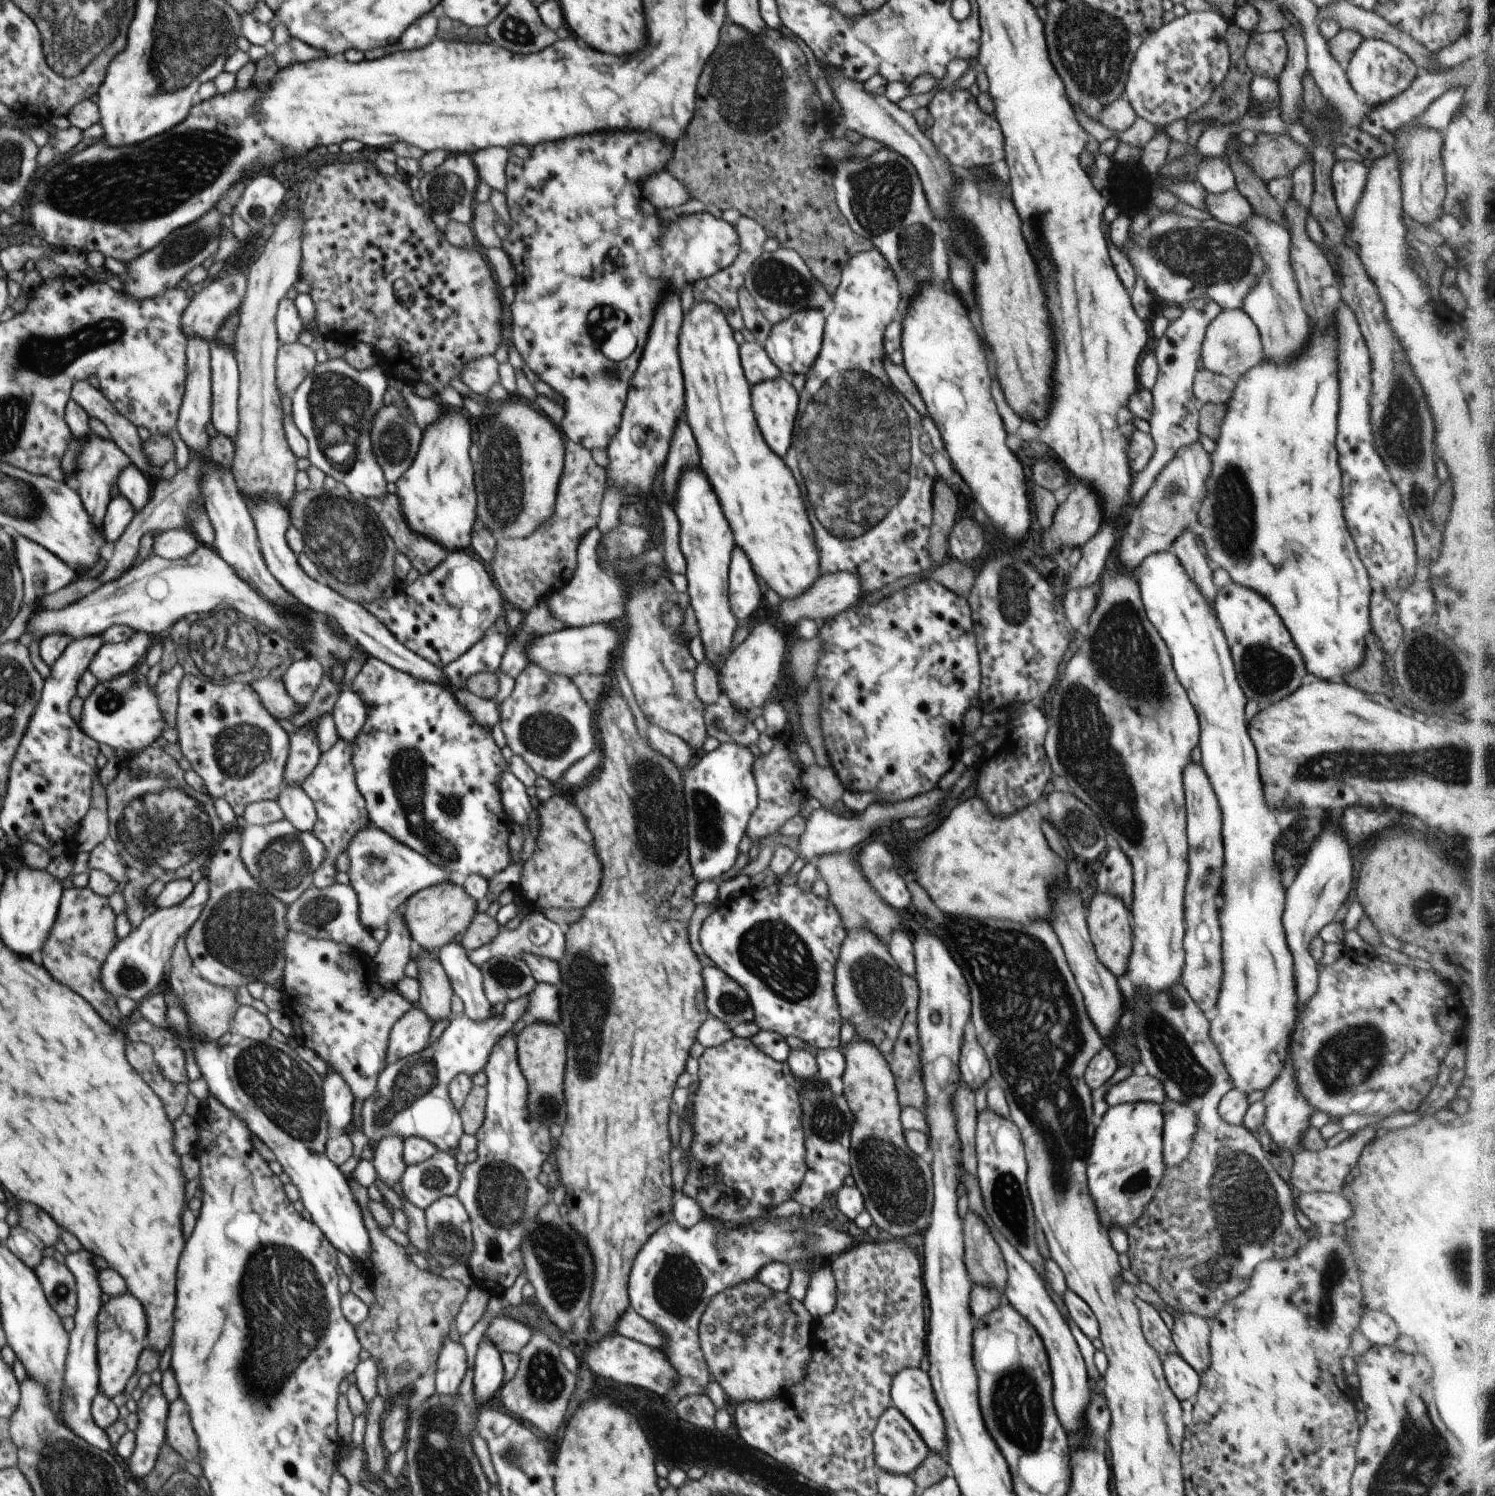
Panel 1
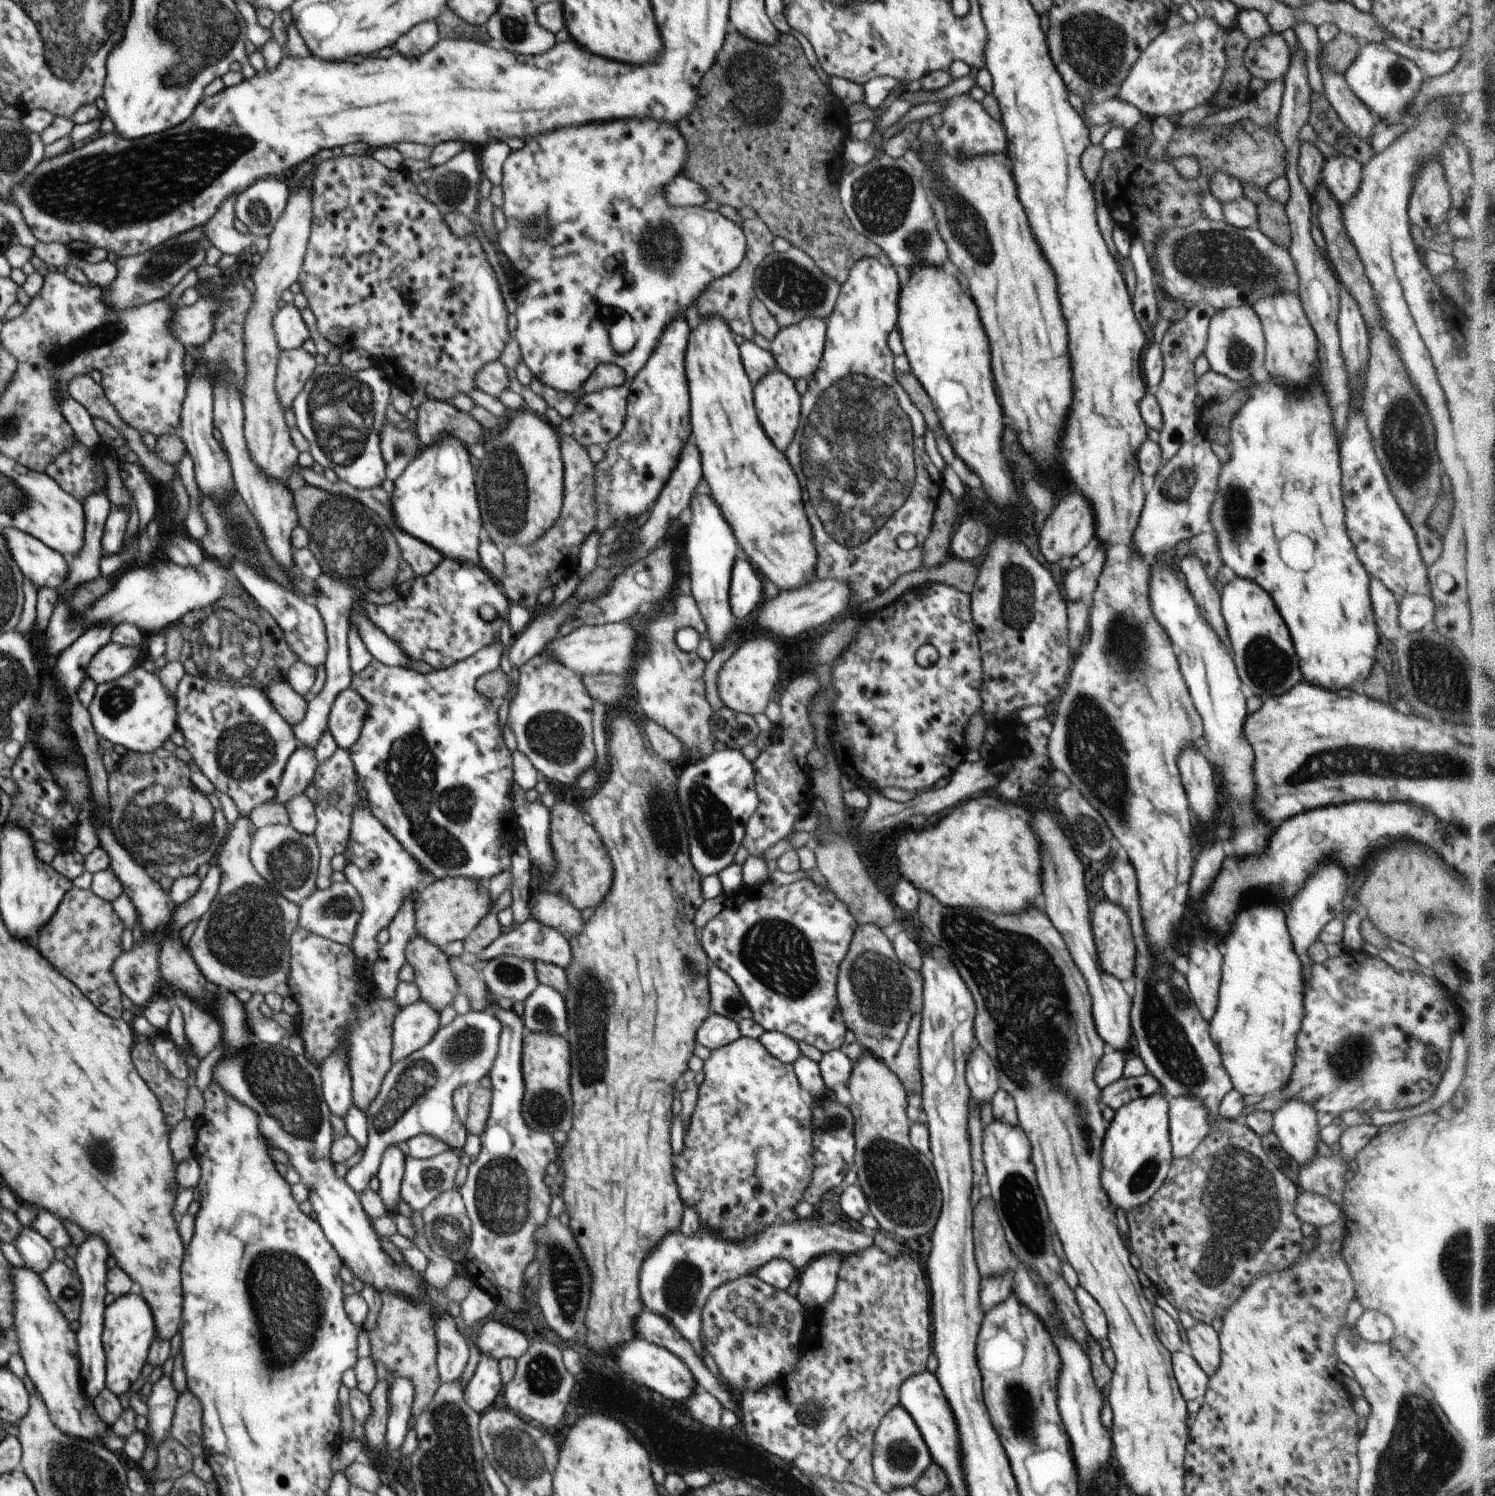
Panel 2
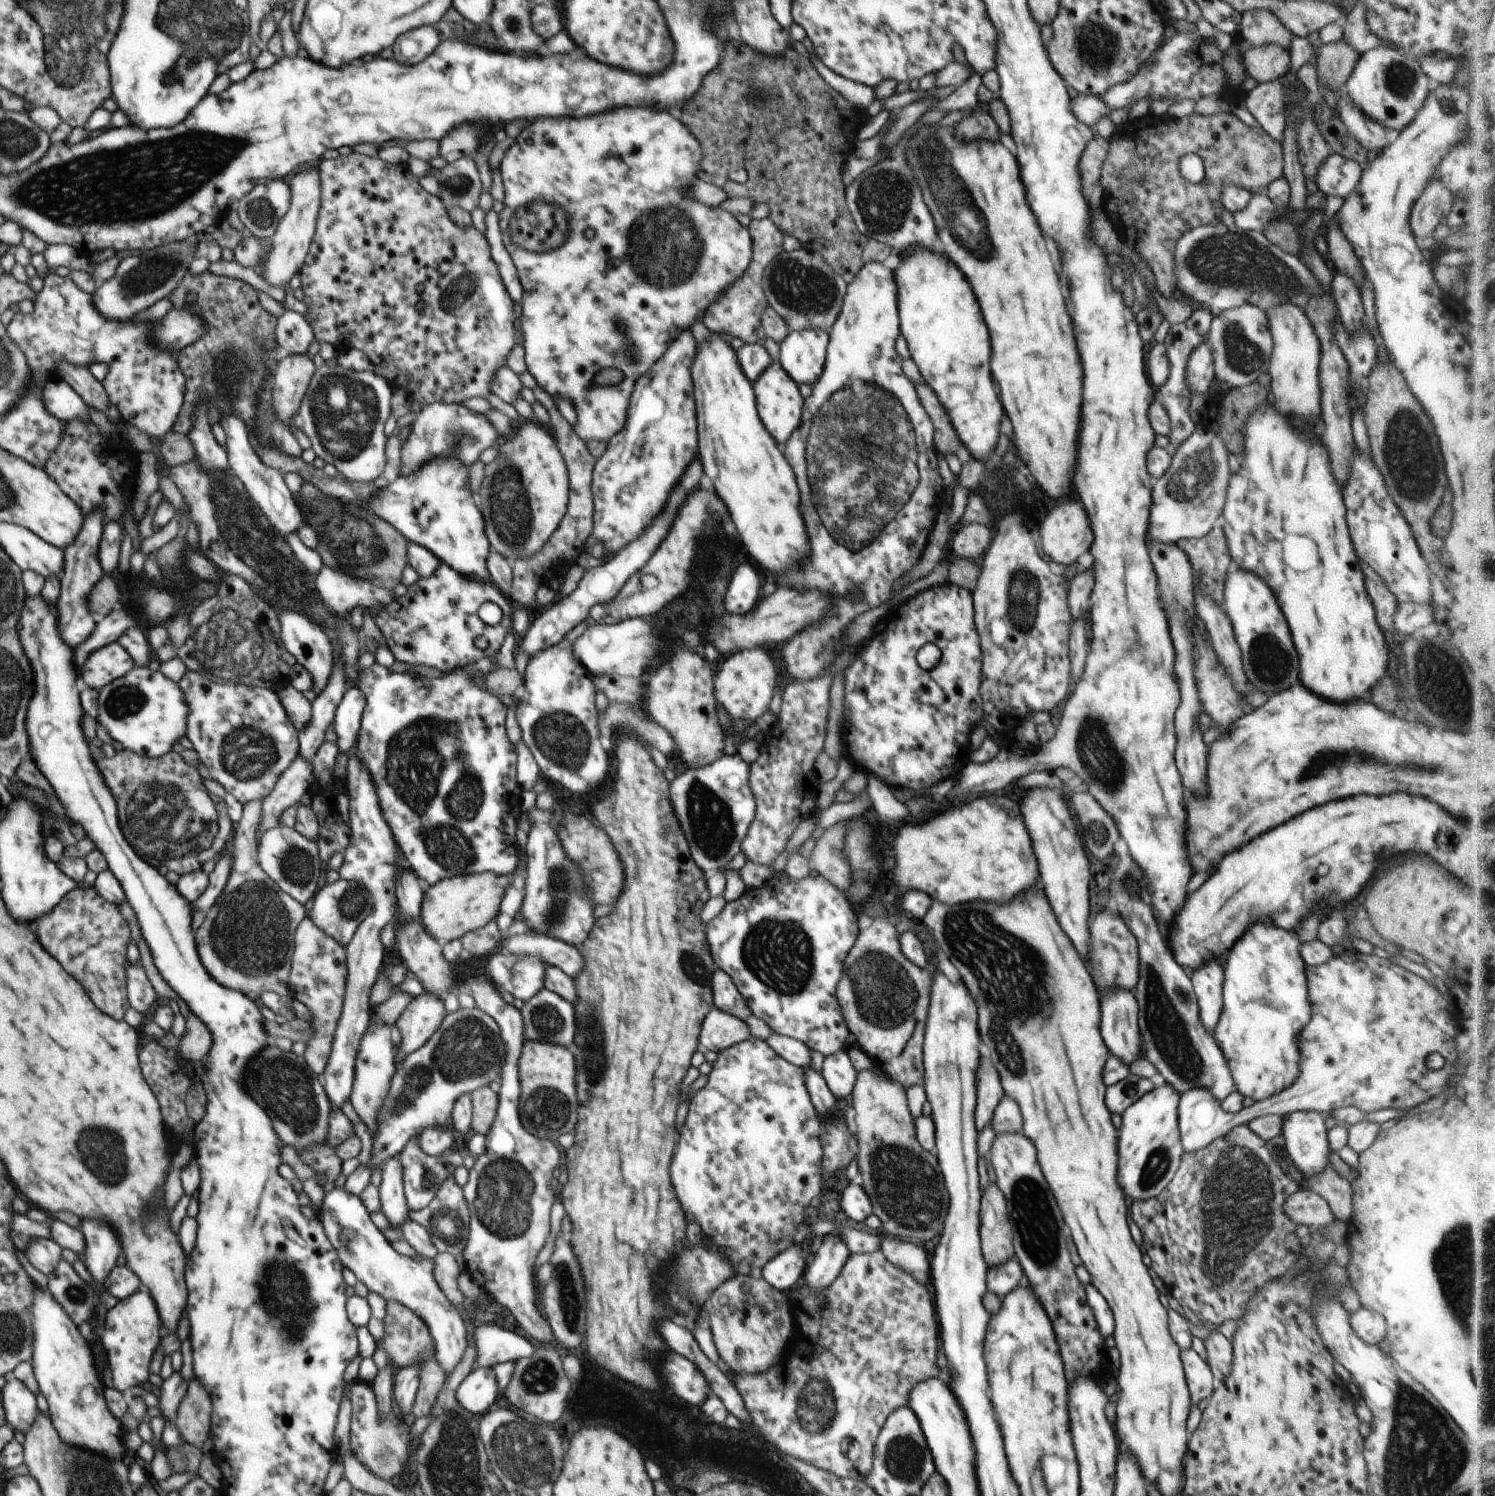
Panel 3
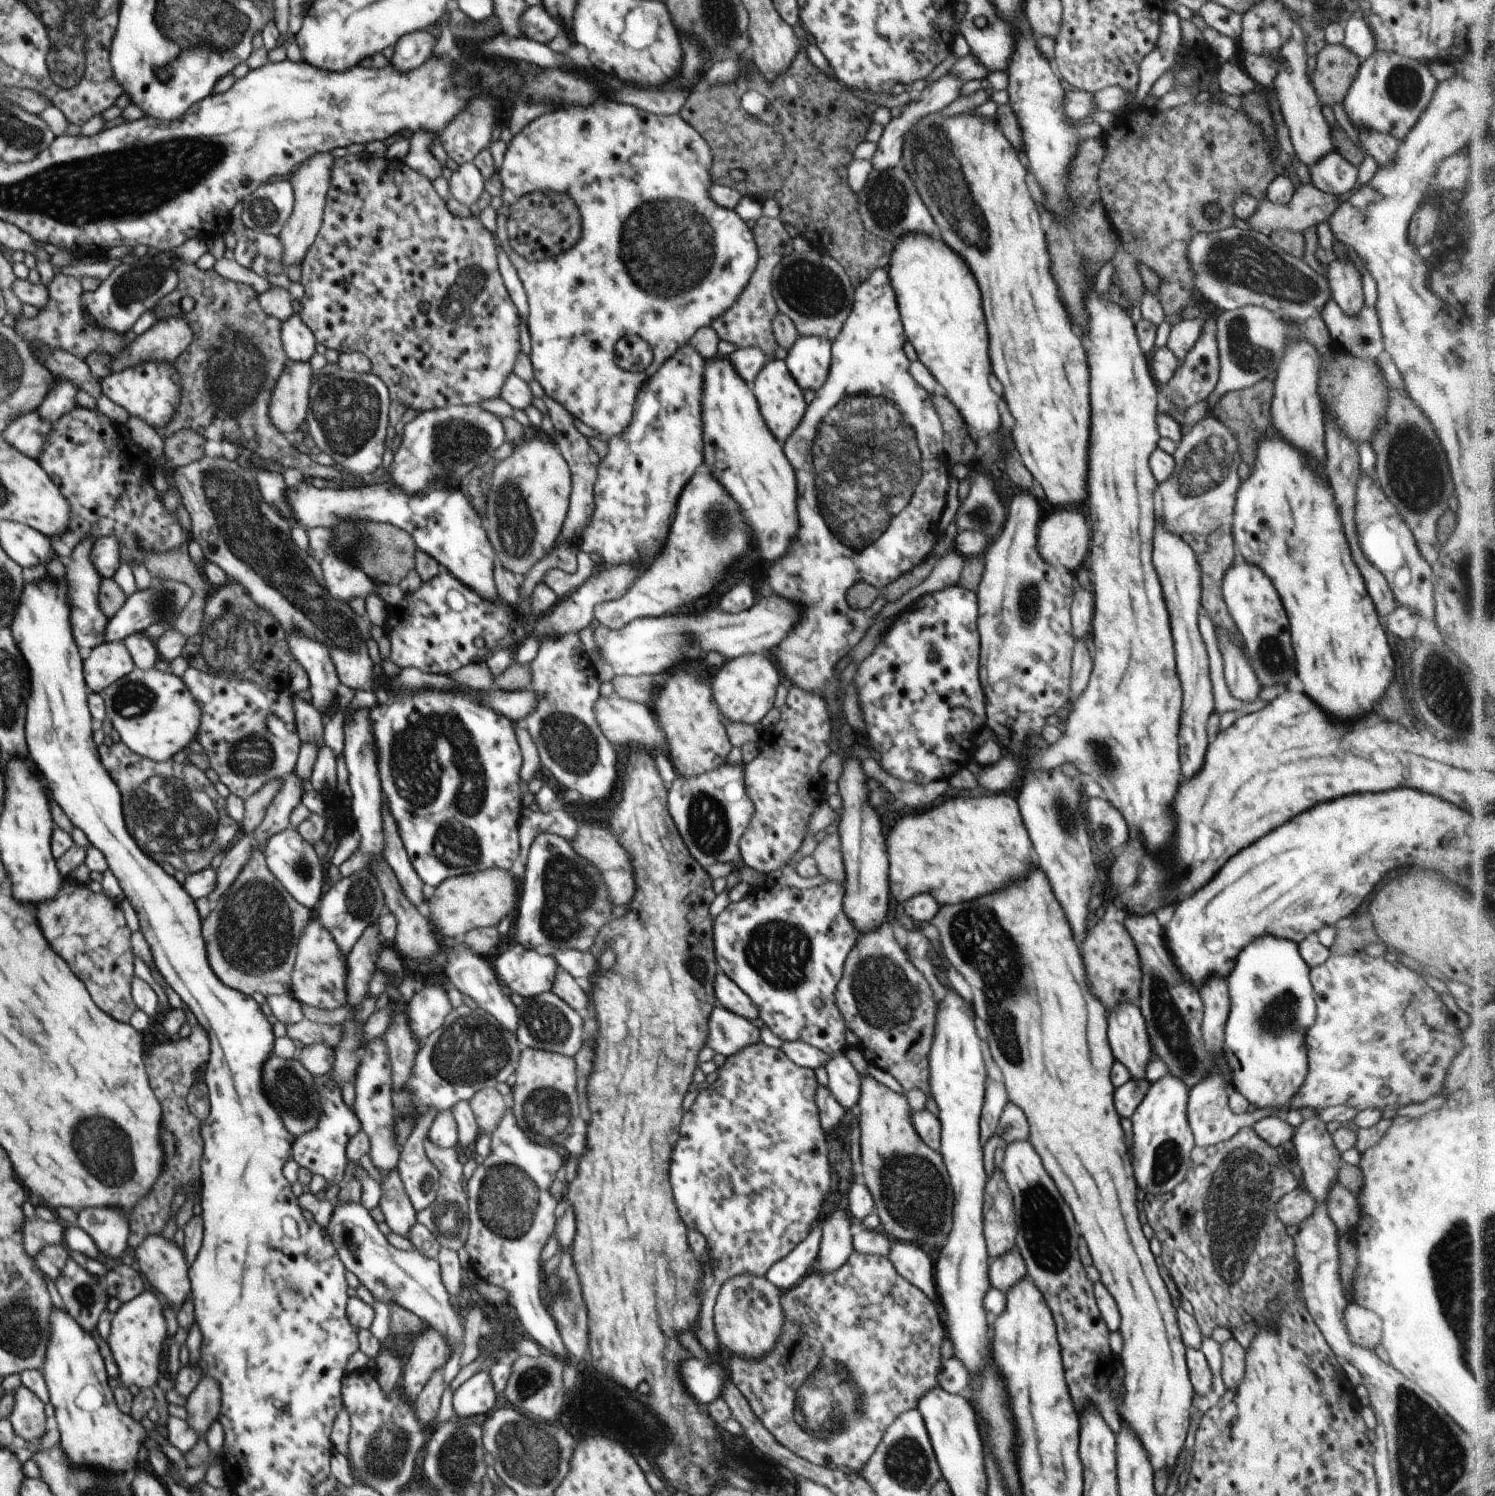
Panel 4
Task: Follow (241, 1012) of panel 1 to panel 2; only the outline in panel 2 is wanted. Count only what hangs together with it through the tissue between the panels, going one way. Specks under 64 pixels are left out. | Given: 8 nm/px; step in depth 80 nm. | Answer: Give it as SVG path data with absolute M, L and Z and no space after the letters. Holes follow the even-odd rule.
M254 992L251 999L245 1004L247 1010L247 1021L251 1026L253 1032L253 1040L256 1039L258 1042L265 1042L266 1044L278 1044L280 1040L286 1036L290 1038L292 1035L300 1032L296 1030L294 1026L293 1032L285 1030L278 1022L273 1019L262 1015L259 1010L260 1004L264 1001L264 995L261 992Z

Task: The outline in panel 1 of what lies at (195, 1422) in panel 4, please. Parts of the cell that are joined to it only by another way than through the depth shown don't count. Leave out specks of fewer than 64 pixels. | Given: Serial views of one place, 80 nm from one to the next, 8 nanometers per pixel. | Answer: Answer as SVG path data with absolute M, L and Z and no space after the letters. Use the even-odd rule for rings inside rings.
M182 1397L172 1401L171 1415L168 1416L168 1443L170 1443L186 1460L198 1460L199 1440L191 1416Z

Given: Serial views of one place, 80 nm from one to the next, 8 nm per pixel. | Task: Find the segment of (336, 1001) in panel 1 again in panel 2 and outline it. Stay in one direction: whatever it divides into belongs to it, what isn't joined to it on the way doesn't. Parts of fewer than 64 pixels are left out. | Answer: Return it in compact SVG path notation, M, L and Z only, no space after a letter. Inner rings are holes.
M296 927L290 937L291 959L288 975L288 986L291 997L299 1004L300 1012L295 1019L296 1030L300 1032L305 1046L305 1054L308 1054L320 1068L323 1060L338 1047L347 1050L348 1064L351 1072L353 1090L353 1104L360 1110L366 1111L370 1103L381 1092L384 1077L392 1068L393 1060L393 1020L400 1010L392 999L378 999L369 992L362 997L357 992L357 986L361 983L356 978L356 959L349 945L341 945L333 940L324 938L319 934L311 933L304 927Z

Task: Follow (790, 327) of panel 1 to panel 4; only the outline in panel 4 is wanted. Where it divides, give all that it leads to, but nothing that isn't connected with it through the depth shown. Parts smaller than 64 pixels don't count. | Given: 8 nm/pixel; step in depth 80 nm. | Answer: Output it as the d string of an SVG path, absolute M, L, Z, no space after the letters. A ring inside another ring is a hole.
M802 337L785 359L788 370L802 390L820 390L831 367L831 342L824 337Z

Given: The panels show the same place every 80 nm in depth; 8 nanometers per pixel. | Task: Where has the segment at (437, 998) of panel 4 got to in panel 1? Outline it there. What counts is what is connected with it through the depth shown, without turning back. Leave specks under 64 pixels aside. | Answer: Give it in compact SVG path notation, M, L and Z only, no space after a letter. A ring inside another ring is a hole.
M418 1006L406 1011L392 1026L387 1048L387 1064L415 1055L429 1044L433 1020Z

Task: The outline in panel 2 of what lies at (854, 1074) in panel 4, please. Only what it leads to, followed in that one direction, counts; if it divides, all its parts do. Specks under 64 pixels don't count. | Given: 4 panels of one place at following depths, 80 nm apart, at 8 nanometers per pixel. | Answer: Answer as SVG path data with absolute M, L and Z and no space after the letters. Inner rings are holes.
M843 1048L823 1053L819 1062L821 1077L829 1090L833 1090L836 1084L844 1084L847 1087L852 1074L853 1062L846 1055Z

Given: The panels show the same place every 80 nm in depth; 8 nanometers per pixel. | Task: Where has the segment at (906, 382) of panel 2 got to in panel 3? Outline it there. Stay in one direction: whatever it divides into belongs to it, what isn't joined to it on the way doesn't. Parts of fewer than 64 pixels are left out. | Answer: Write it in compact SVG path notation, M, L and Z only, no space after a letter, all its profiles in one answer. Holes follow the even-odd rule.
M918 383L916 390L922 406L932 419L937 452L945 457L948 454L955 454L960 448L964 448L965 446L957 435L946 409L942 406L940 399L937 398L936 391L924 383Z

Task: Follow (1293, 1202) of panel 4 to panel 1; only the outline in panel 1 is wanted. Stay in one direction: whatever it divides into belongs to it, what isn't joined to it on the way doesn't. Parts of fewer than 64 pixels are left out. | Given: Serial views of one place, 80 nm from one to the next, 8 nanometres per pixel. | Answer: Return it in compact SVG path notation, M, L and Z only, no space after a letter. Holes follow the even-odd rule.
M1300 1193L1297 1206L1311 1224L1340 1224L1352 1216L1351 1202L1342 1193Z

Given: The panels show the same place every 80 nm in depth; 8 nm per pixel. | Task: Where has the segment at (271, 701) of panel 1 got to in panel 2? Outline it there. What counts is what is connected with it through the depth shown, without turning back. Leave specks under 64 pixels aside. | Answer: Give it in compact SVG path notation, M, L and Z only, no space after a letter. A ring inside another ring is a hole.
M288 681L268 684L263 690L273 702L276 710L292 727L305 717L308 703L290 686Z

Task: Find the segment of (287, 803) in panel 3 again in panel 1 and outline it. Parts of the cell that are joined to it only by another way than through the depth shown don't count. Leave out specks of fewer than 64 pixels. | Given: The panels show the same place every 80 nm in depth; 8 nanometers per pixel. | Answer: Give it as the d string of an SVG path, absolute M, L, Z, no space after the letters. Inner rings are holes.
M307 724L300 727L295 734L289 734L290 750L288 760L283 774L283 785L300 785L312 774L318 764L320 755L319 742L317 741L316 729L308 727Z

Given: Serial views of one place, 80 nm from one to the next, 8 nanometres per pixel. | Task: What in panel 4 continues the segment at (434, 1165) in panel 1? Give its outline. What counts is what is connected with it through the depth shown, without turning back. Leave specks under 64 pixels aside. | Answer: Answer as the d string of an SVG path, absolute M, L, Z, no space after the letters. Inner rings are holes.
M431 1106L416 1120L410 1136L401 1146L397 1164L406 1194L417 1212L427 1209L436 1200L439 1189L439 1170L427 1157L423 1143L437 1114L438 1110Z

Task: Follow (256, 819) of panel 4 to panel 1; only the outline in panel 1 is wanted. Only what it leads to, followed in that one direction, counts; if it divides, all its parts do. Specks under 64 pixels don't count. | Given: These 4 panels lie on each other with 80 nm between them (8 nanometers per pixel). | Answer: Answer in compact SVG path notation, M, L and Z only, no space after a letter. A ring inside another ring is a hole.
M238 826L225 832L219 850L208 860L204 874L209 878L209 899L198 920L186 934L185 944L196 972L212 984L238 989L250 982L264 982L266 987L283 990L285 969L285 936L287 927L287 904L273 896L249 873L241 859L241 834Z

